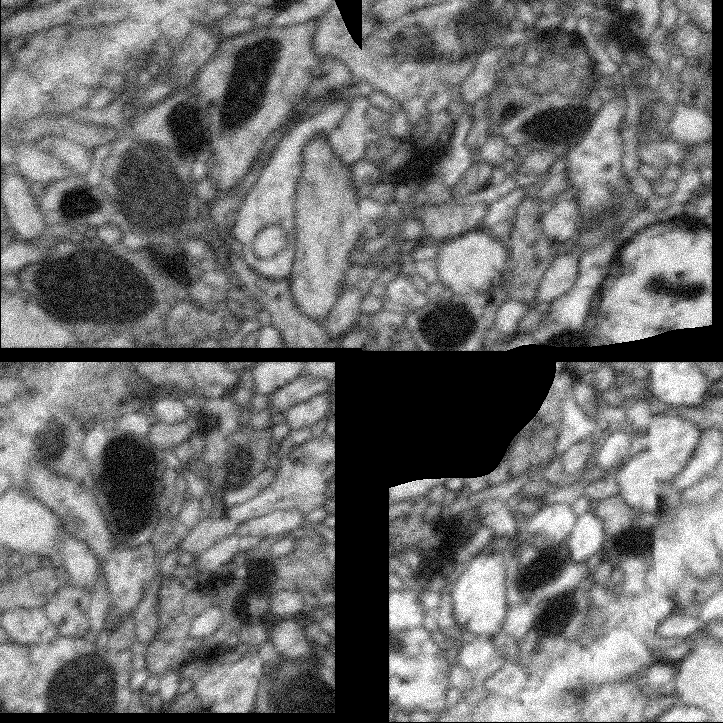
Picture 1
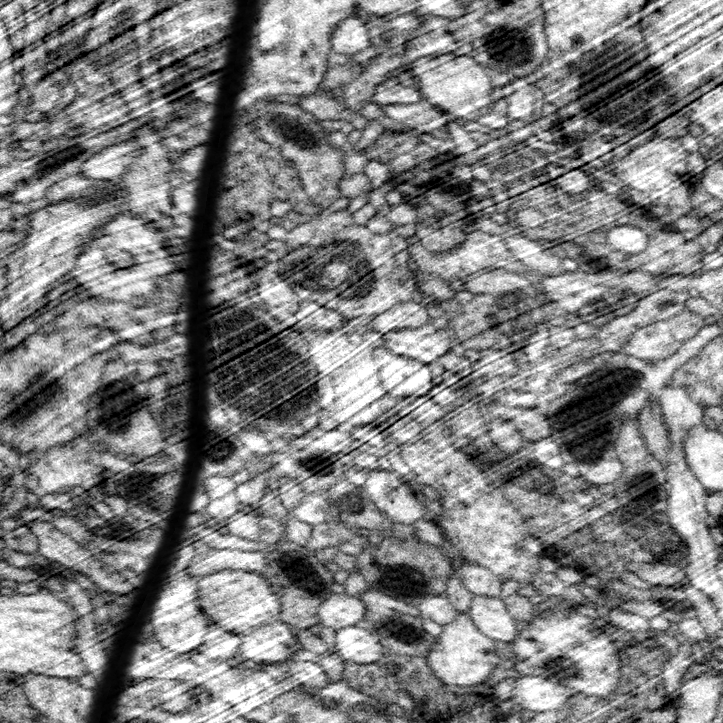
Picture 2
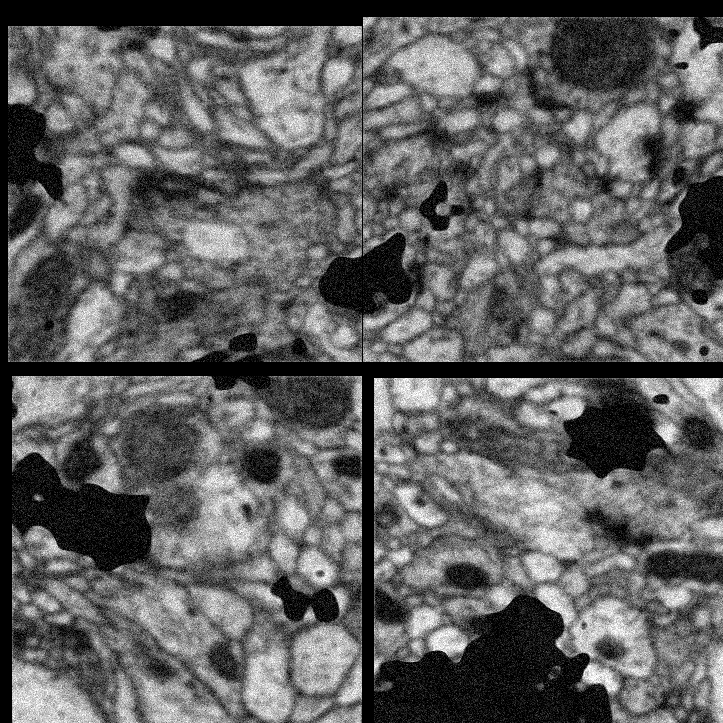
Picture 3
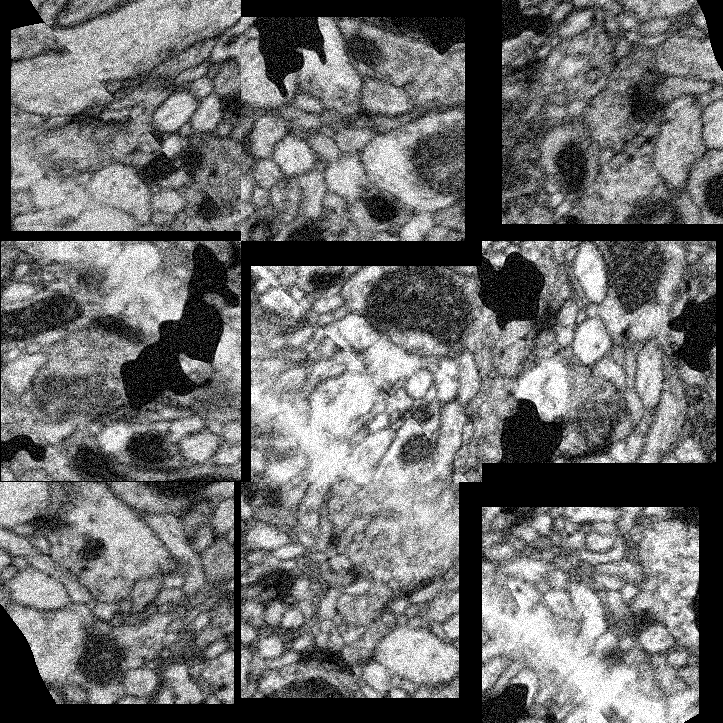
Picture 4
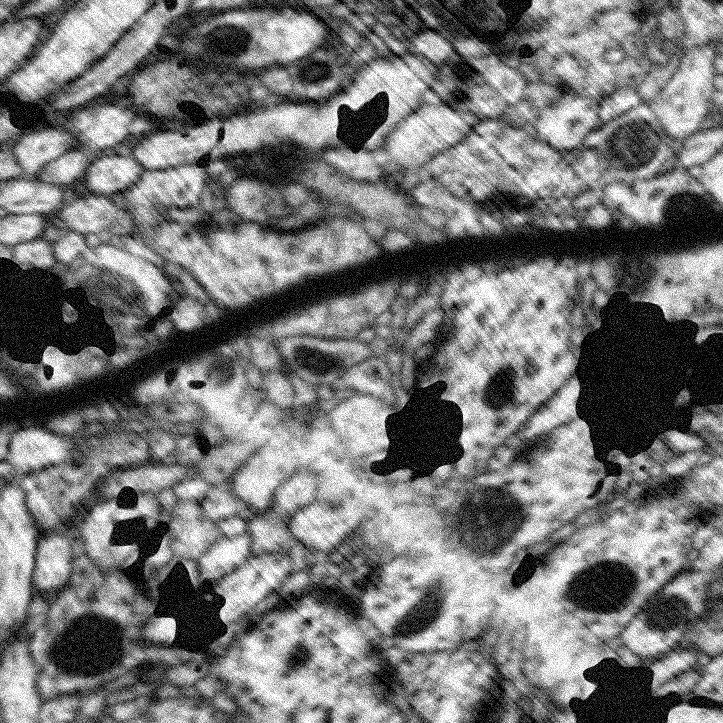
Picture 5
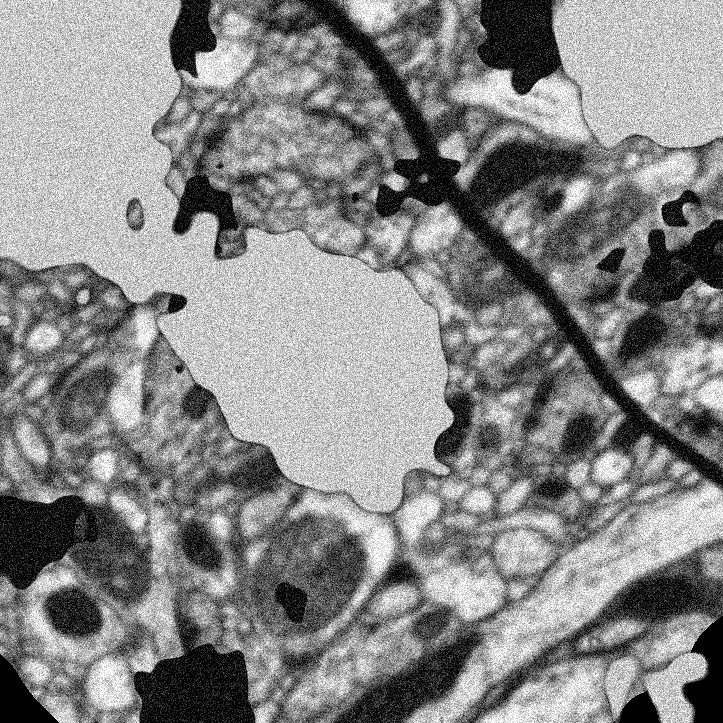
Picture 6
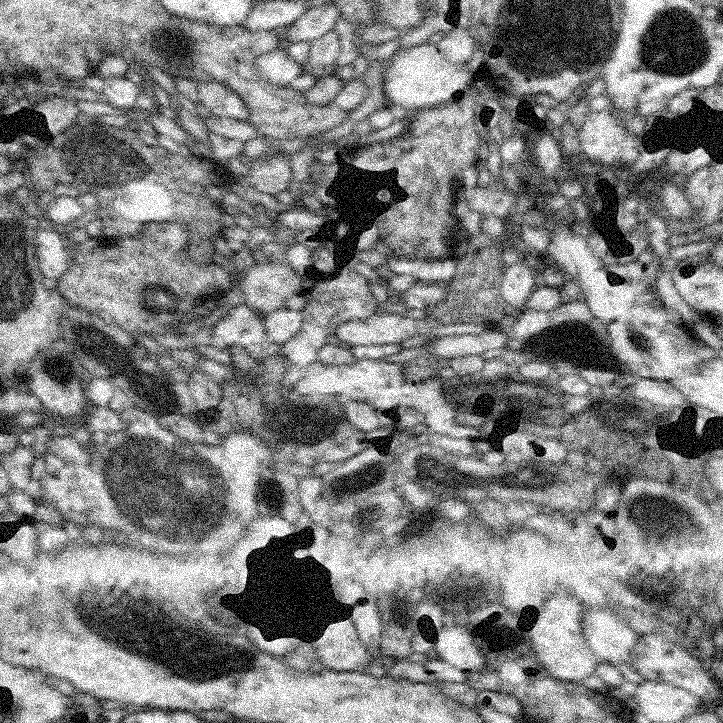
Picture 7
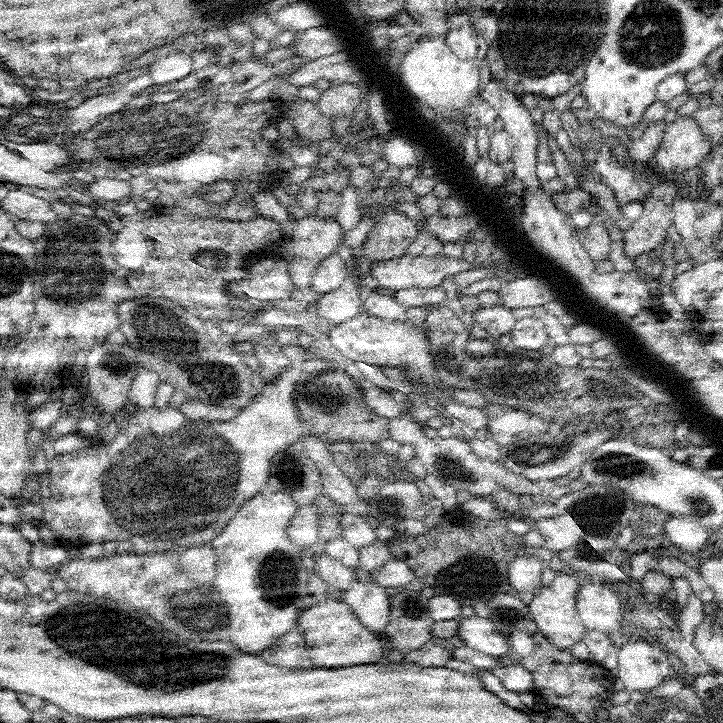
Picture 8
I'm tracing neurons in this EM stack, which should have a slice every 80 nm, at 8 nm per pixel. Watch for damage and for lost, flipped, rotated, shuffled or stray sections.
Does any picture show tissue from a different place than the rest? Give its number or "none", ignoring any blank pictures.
5

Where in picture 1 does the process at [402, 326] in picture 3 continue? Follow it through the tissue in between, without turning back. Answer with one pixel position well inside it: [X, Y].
[311, 410]

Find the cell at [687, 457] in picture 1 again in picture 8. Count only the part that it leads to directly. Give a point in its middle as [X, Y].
[335, 638]

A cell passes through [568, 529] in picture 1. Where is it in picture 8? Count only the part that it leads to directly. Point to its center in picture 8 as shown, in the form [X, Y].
[479, 633]

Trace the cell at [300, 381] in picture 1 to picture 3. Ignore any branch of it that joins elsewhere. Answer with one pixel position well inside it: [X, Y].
[438, 352]

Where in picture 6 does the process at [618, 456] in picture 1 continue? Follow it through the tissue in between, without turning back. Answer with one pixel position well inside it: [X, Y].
[564, 533]

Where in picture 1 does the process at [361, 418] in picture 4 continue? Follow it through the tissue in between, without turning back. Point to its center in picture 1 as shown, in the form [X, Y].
[273, 372]

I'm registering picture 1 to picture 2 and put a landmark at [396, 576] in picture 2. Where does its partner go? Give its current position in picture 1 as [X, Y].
[564, 615]

